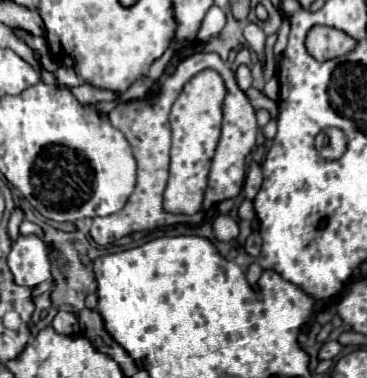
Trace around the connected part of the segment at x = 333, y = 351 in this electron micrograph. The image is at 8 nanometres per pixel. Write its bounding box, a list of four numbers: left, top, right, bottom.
[320,341,342,359]

